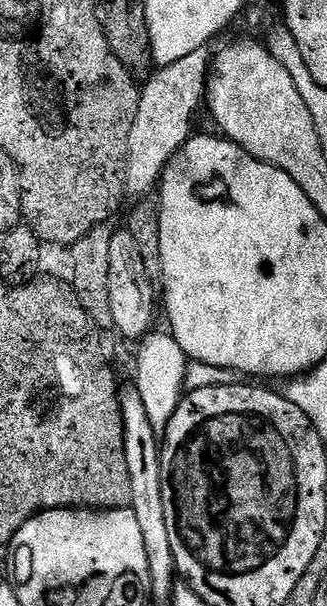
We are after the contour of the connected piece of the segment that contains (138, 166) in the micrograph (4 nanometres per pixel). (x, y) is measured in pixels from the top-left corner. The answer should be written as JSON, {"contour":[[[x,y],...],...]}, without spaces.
{"contour":[[[208,49],[191,52],[175,64],[160,67],[157,74],[148,75],[149,83],[140,87],[141,99],[135,112],[135,124],[131,124],[131,136],[125,165],[125,192],[141,200],[158,189],[161,173],[177,155],[179,148],[194,133],[193,121],[203,110],[207,98],[207,83],[211,73],[211,54]]]}

